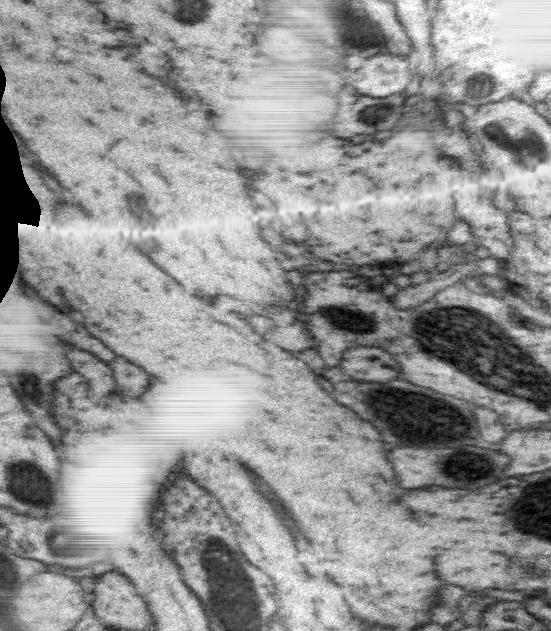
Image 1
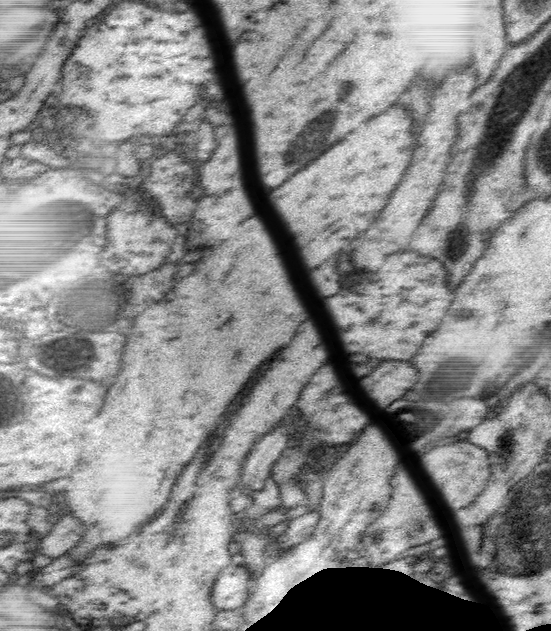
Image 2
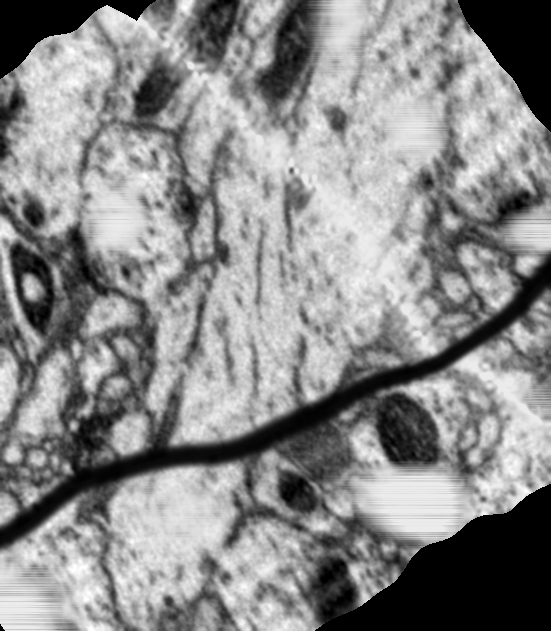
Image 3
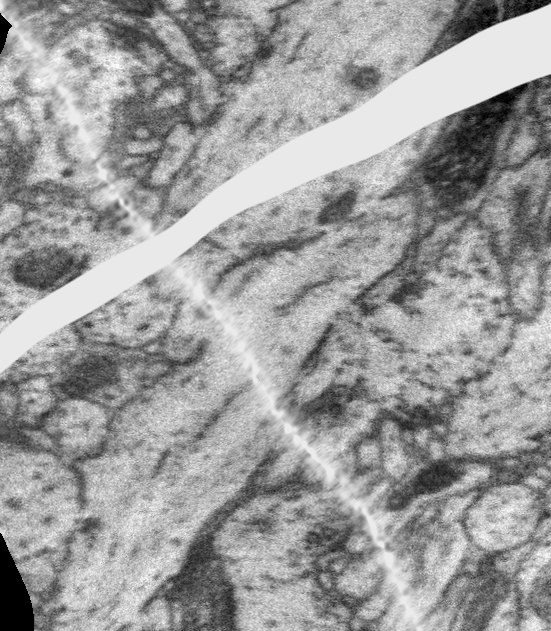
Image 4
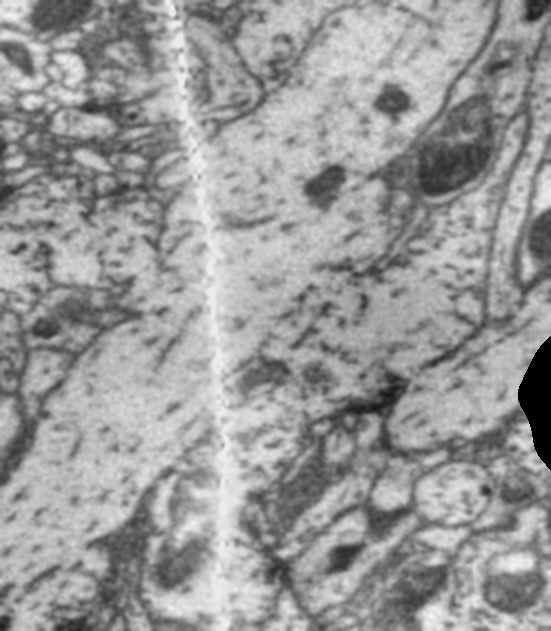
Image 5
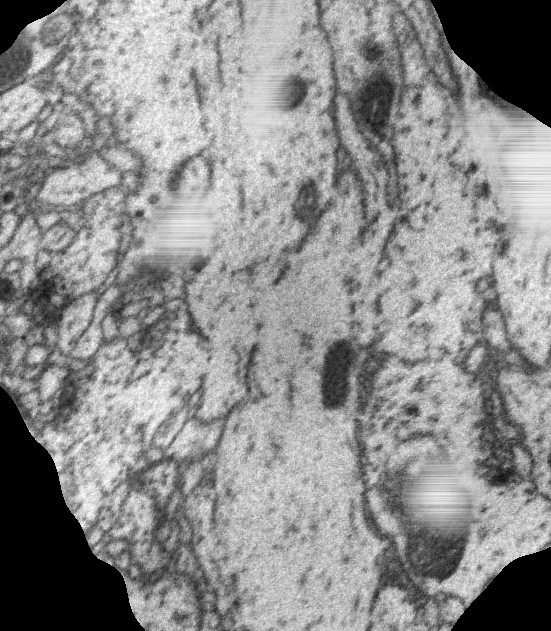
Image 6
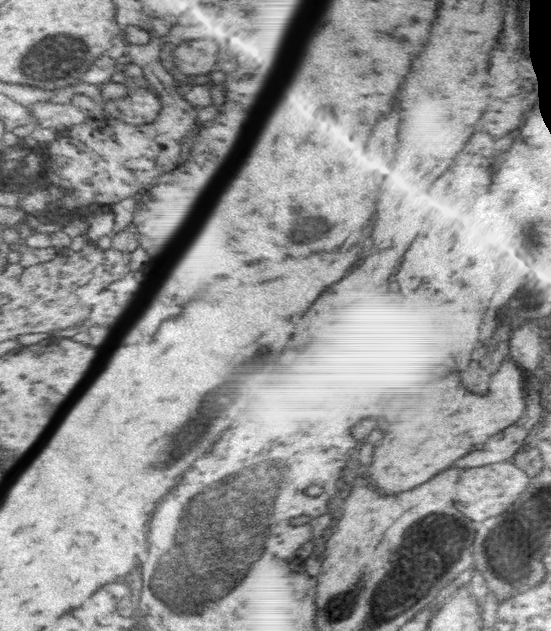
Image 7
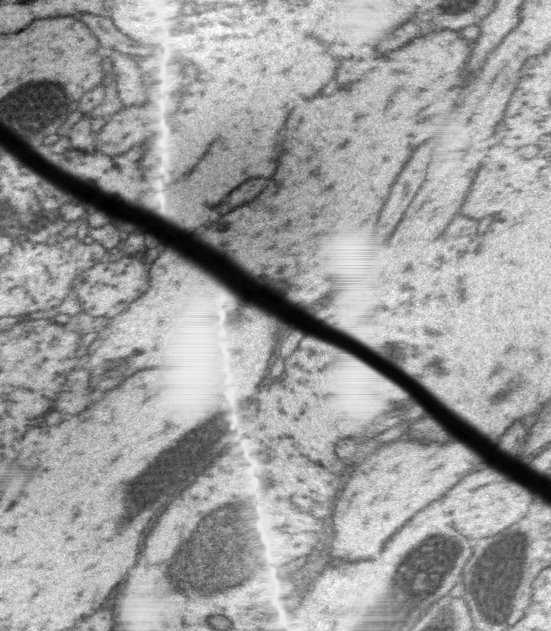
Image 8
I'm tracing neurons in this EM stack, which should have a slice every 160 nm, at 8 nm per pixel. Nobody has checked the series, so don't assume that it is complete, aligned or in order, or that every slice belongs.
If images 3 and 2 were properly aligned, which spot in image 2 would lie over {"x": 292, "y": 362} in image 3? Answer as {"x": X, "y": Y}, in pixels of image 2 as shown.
{"x": 208, "y": 244}

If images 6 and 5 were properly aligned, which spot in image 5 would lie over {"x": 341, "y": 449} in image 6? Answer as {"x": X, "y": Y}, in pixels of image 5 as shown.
{"x": 183, "y": 429}

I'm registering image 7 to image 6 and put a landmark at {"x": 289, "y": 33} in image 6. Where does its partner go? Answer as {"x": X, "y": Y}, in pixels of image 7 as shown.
{"x": 368, "y": 49}

